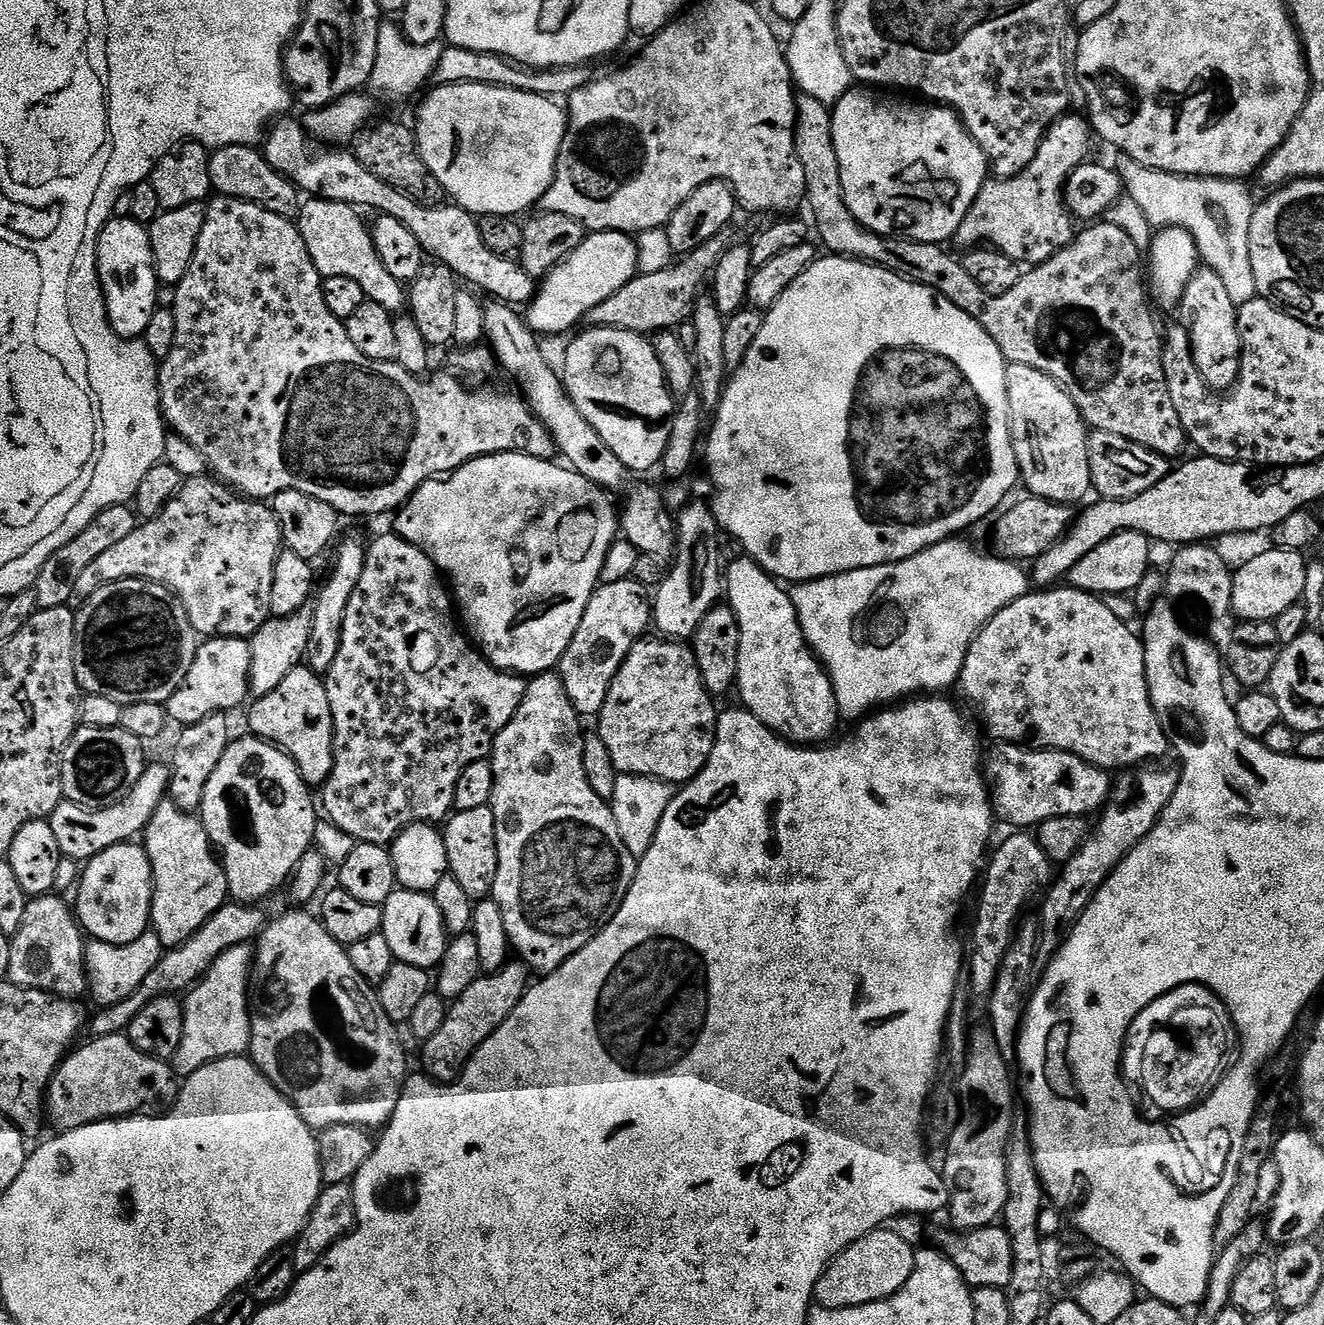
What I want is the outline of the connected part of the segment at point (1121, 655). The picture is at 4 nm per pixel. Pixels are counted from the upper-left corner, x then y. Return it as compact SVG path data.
M1052 586L1047 590L1032 590L1029 591L1028 595L1010 602L1010 606L1006 606L998 614L994 614L994 618L990 618L990 622L972 640L966 662L960 671L958 689L960 688L961 694L976 707L977 714L984 719L984 724L994 739L1000 740L999 742L1004 744L1019 744L1037 750L1069 752L1078 758L1082 758L1086 763L1105 770L1113 770L1112 768L1132 770L1137 766L1147 765L1149 762L1163 761L1160 759L1167 752L1170 752L1170 741L1150 698L1144 641L1137 633L1135 636L1120 621L1119 614L1110 605L1103 604L1103 602L1105 601L1099 595L1093 595L1071 586Z

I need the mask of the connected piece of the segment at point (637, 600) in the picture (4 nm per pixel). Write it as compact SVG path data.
M637 580L601 583L582 614L582 622L558 665L558 675L570 702L581 717L599 717L606 694L630 650L650 628L654 604L647 587Z

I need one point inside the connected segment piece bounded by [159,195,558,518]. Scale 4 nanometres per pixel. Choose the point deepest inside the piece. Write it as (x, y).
(263, 381)

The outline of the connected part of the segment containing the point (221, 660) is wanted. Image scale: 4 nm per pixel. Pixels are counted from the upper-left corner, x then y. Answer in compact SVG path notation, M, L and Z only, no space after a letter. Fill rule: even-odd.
M238 636L205 639L194 658L194 666L190 666L190 674L186 674L186 682L182 682L180 689L168 700L166 707L169 721L176 723L177 720L180 726L187 726L202 722L202 718L231 713L231 708L249 699L251 670L252 646L247 639Z

